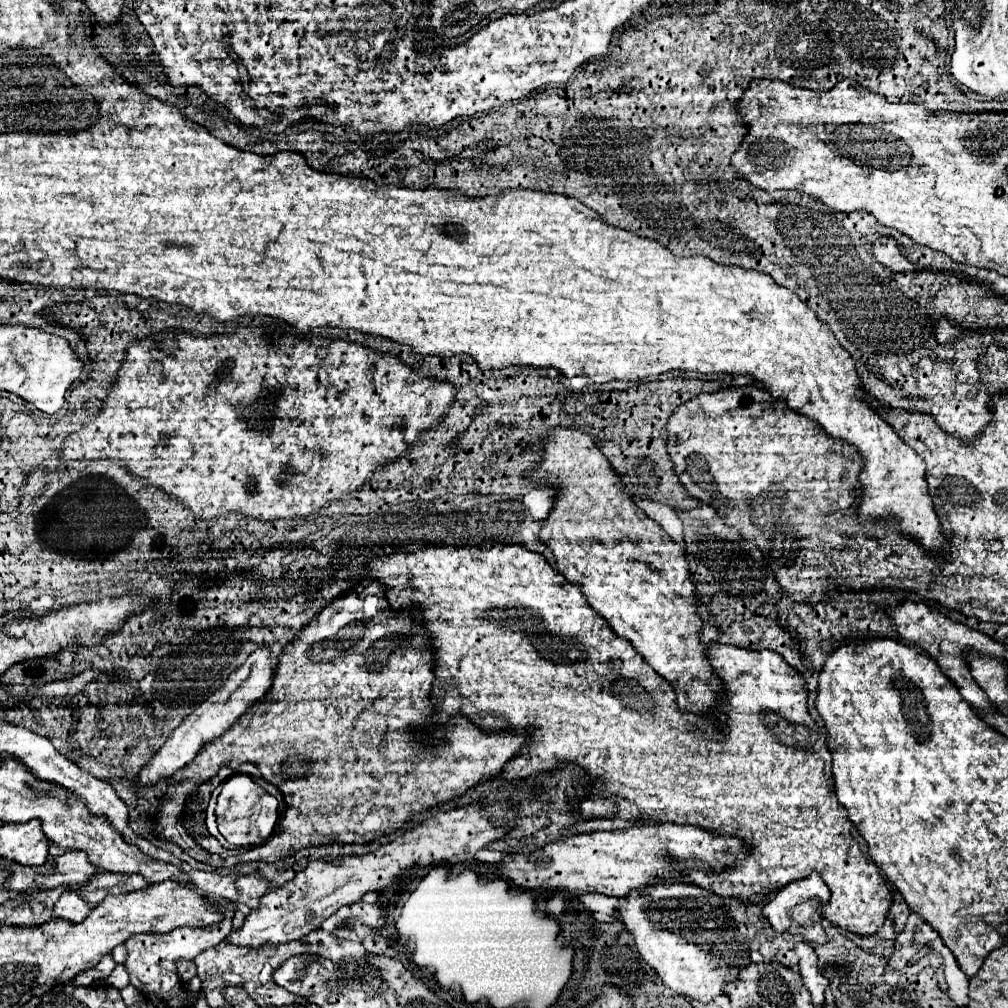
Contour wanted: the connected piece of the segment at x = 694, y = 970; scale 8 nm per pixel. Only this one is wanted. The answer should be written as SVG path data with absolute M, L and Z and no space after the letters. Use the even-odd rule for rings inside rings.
M656 881L644 891L630 891L626 897L622 897L616 913L624 927L634 935L638 953L662 977L664 985L702 1003L708 1003L714 997L722 995L724 985L728 985L728 981L736 977L738 969L744 969L744 965L750 963L746 931L740 931L738 923L732 919L726 899L718 897L708 889L684 881Z

